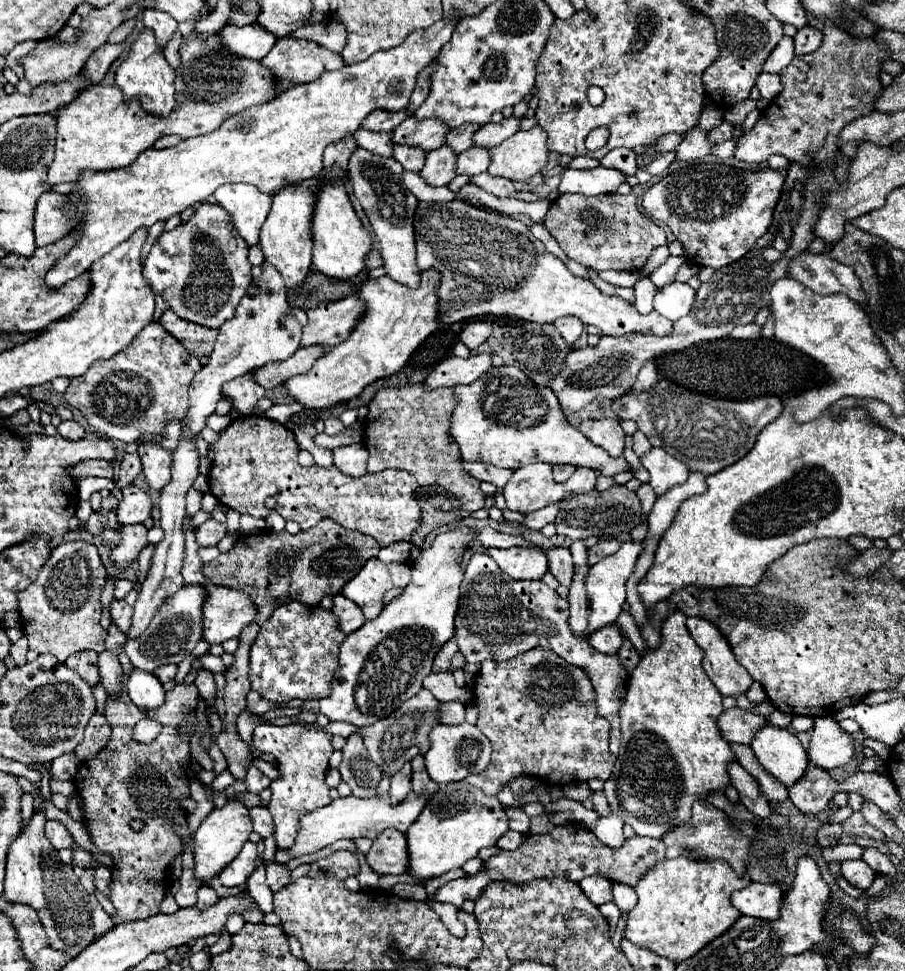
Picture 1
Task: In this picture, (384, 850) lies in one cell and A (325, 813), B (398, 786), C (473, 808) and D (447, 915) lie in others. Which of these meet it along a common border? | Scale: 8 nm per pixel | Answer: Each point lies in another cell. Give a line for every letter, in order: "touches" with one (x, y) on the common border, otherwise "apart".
A: touches (388, 828)
B: apart
C: touches (408, 852)
D: apart

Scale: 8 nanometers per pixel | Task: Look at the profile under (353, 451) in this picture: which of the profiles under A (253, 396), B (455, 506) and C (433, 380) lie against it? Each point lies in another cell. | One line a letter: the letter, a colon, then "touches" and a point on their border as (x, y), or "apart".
A: apart
B: touches (367, 455)
C: apart

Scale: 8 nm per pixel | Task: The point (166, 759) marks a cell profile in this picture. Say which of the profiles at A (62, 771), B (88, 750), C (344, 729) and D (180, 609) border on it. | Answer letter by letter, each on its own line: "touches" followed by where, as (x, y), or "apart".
A: touches (76, 771)
B: touches (108, 740)
C: apart
D: touches (126, 654)

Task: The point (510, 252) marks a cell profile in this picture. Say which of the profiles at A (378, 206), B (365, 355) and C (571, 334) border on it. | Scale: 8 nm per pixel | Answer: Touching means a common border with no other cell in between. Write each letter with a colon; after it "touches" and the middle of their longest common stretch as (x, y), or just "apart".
A: touches (415, 237)
B: touches (437, 289)
C: touches (573, 318)

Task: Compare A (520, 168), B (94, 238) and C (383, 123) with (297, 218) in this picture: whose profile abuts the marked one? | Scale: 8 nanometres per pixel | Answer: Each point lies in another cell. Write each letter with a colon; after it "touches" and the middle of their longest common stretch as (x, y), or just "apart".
A: apart
B: touches (294, 184)
C: apart

